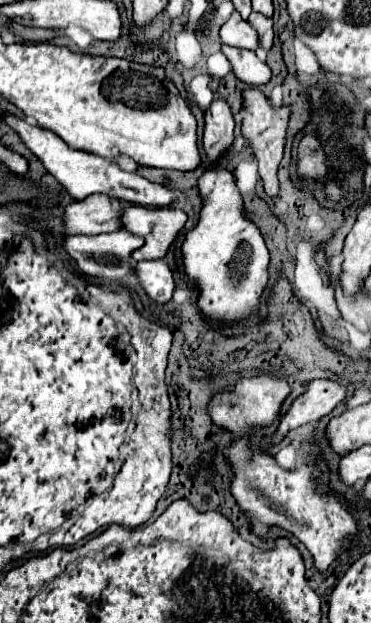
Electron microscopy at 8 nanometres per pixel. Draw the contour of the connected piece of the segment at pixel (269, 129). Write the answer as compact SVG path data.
M248 88L242 92L242 122L240 122L240 134L246 138L248 146L254 152L254 158L258 162L258 174L264 182L264 190L268 196L276 196L278 194L278 178L276 178L276 170L278 164L282 160L282 152L284 152L284 136L286 136L286 128L288 128L288 116L290 116L290 108L282 106L280 110L274 110L268 102L268 98L254 90Z

